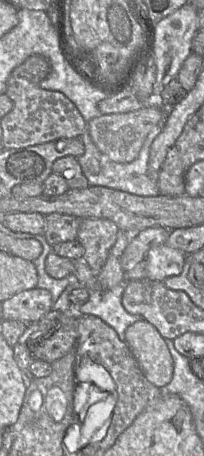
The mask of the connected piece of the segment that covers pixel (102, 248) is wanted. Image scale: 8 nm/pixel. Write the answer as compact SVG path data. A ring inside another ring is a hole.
M81 219L77 239L85 249L82 259L94 273L98 274L106 263L110 250L117 241L119 230L118 226L108 219Z

